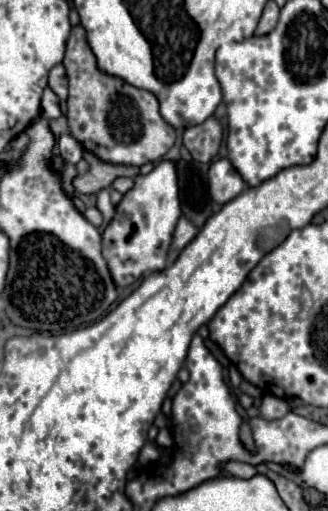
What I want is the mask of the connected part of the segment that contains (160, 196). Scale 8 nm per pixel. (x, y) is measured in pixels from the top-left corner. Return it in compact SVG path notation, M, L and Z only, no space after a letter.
M162 160L150 174L134 178L134 188L124 194L112 222L102 232L102 254L118 288L134 284L144 272L164 270L178 218L180 200L176 168L172 162Z

